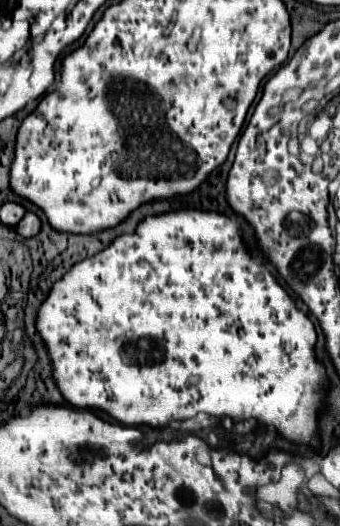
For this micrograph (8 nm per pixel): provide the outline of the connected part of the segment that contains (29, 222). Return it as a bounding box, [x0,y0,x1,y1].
[16,213,40,239]

